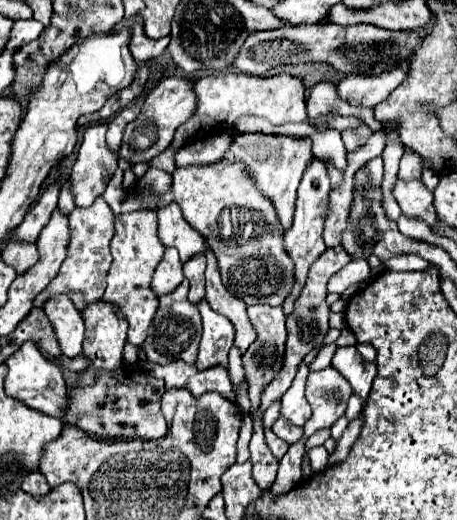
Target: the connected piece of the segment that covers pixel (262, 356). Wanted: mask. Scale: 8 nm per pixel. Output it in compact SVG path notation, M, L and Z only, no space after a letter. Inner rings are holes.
M256 305L248 307L250 323L256 329L256 341L248 347L248 351L242 355L244 371L246 371L246 383L248 383L248 397L252 401L252 411L260 405L260 397L264 389L270 385L270 381L280 373L284 363L284 351L286 351L286 331L284 331L284 311L282 307L268 307L268 305Z

